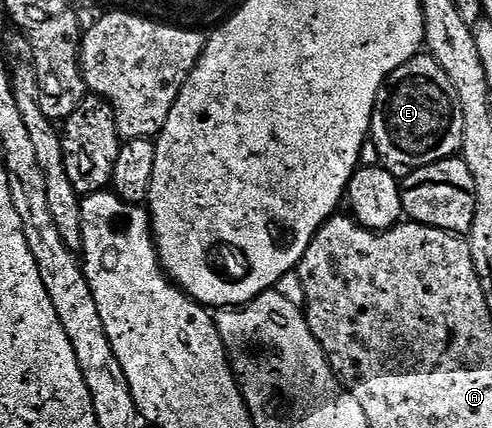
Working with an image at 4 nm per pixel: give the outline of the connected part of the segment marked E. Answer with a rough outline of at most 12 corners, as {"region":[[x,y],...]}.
{"region":[[430,54],[389,73],[370,143],[396,178],[462,149],[449,75]]}

